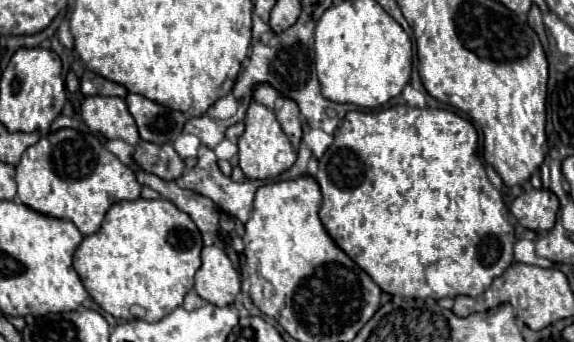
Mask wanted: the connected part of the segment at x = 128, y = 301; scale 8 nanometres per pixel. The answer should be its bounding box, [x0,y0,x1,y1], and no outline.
[73,199,201,323]

